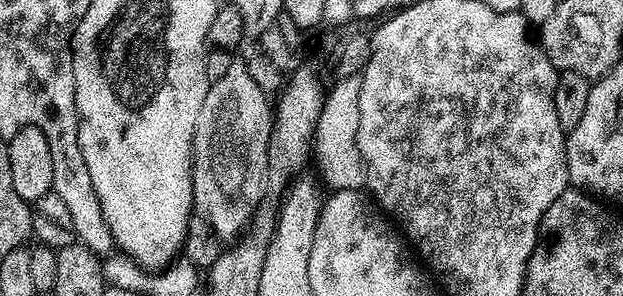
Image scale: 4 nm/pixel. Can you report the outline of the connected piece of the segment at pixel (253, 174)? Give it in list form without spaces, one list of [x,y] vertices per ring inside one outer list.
[[[231,60],[228,72],[212,82],[208,95],[204,95],[204,107],[200,107],[200,119],[196,119],[190,167],[194,209],[197,216],[207,221],[219,242],[233,242],[243,232],[241,229],[253,222],[254,212],[263,204],[262,193],[266,189],[268,147],[273,126],[271,98],[256,87],[252,75],[248,75],[245,60]]]

